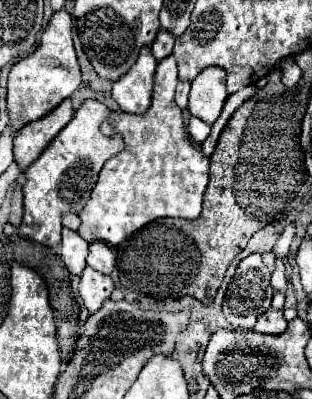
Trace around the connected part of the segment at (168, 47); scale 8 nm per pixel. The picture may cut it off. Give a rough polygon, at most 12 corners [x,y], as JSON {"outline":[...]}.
{"outline":[[167,30],[157,34],[153,56],[157,60],[173,54],[175,36]]}

